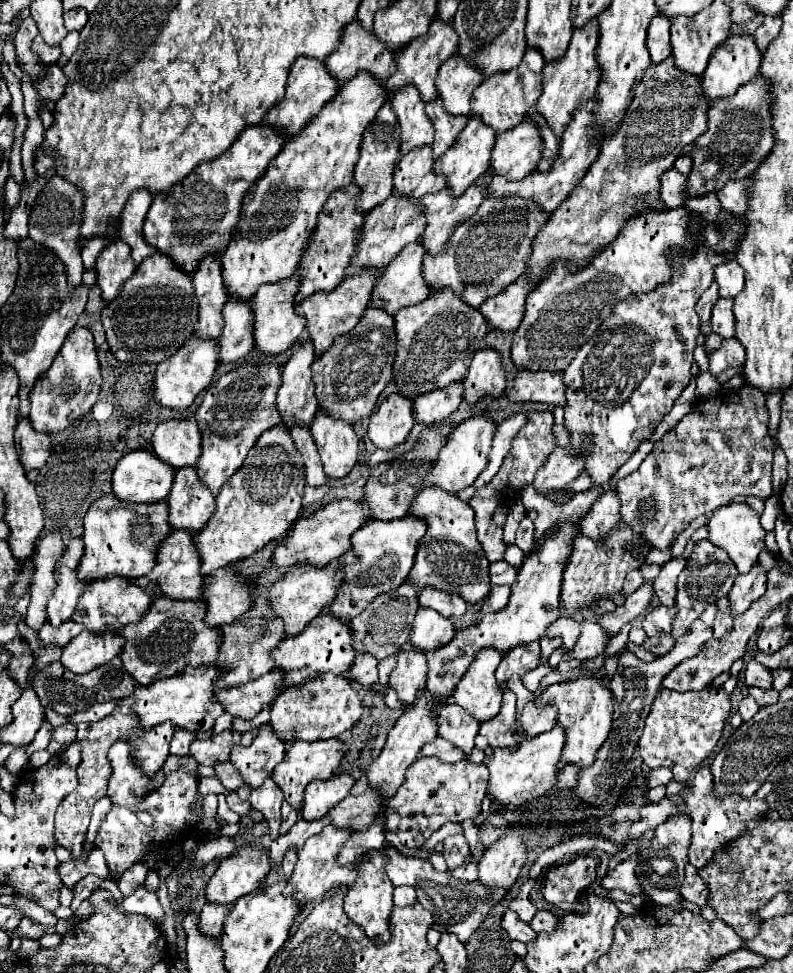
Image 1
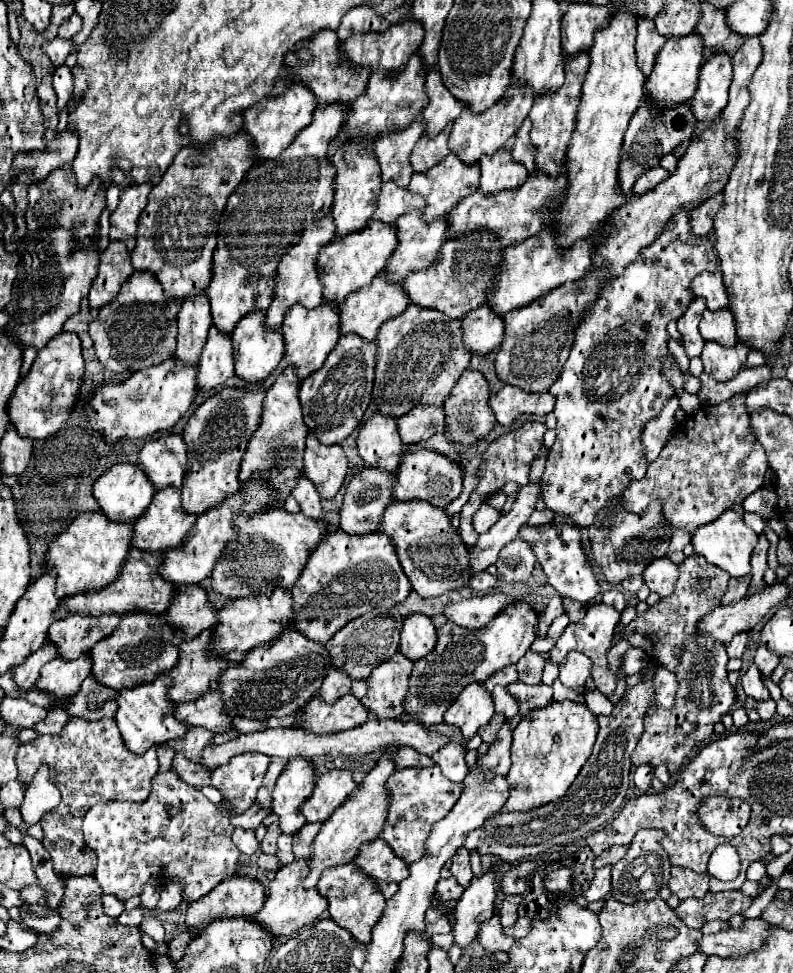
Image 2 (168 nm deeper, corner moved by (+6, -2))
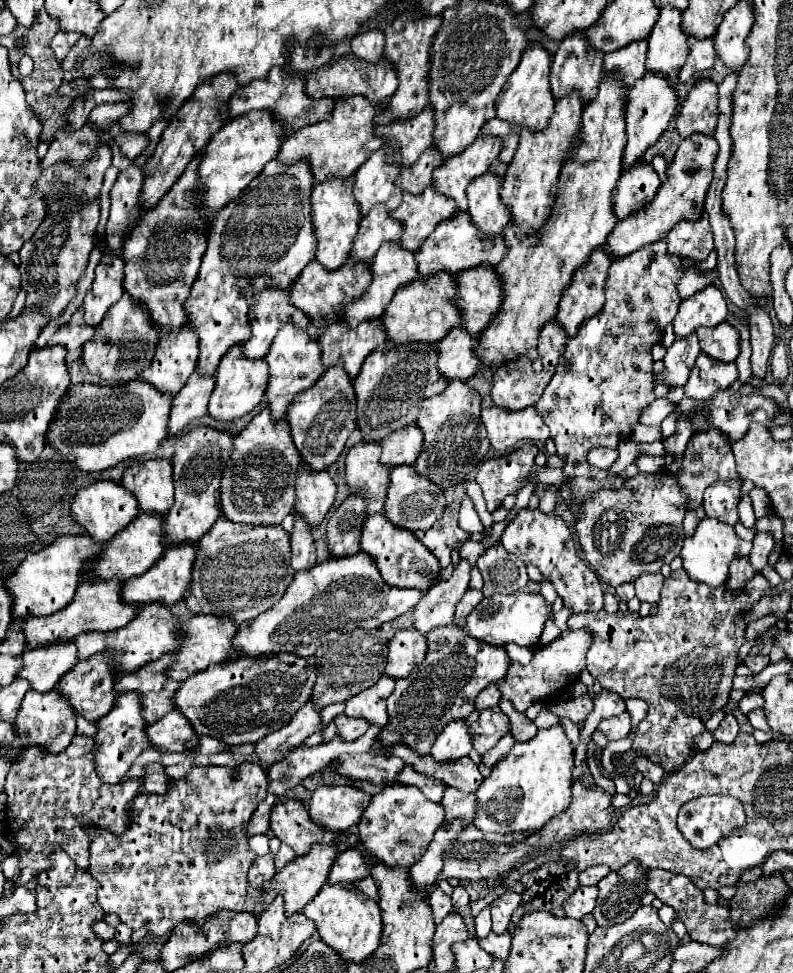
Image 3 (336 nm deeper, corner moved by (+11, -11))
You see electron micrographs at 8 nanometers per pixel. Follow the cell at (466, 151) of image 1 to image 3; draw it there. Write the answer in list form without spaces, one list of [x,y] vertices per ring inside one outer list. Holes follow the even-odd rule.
[[[427,187],[421,195],[403,193],[403,203],[389,215],[403,223],[405,233],[401,237],[401,247],[409,251],[417,251],[423,245],[423,239],[431,235],[435,225],[451,217],[455,211],[455,201],[439,195],[435,189]]]

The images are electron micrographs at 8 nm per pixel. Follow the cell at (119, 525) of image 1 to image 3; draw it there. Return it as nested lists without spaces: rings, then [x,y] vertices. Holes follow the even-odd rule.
[[[67,535],[59,537],[49,547],[29,553],[25,561],[9,573],[5,579],[7,591],[13,599],[13,619],[17,617],[47,617],[63,607],[67,607],[75,595],[81,581],[81,569],[87,559],[95,559],[101,553],[101,543],[93,541],[89,535]]]

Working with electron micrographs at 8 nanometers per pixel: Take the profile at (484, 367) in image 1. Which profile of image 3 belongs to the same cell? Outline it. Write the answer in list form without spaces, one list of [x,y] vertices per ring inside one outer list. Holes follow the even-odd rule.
[[[451,381],[447,389],[423,405],[423,415],[419,415],[417,425],[423,431],[423,447],[419,459],[415,461],[415,471],[431,479],[437,487],[451,489],[459,483],[473,481],[477,467],[491,449],[483,421],[479,419],[481,397],[463,381]]]

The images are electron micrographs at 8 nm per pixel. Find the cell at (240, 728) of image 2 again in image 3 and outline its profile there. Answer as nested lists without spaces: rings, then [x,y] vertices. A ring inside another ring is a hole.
[[[309,701],[293,715],[291,723],[287,723],[279,731],[273,731],[271,735],[255,743],[255,753],[259,755],[259,765],[263,767],[265,773],[269,773],[269,769],[275,763],[285,761],[293,749],[297,749],[311,733],[319,729],[319,723],[321,723],[319,715],[321,711],[317,711]]]

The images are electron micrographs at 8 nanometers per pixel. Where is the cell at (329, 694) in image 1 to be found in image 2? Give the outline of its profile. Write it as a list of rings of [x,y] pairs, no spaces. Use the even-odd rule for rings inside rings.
[[[352,694],[338,698],[334,704],[320,702],[320,698],[310,698],[304,710],[296,712],[296,728],[314,730],[314,734],[330,734],[340,730],[350,730],[368,720],[368,710],[360,706],[360,700]]]

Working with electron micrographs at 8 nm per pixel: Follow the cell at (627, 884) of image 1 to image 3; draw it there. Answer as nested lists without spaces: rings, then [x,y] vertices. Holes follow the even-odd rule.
[[[579,887],[577,893],[573,893],[563,903],[563,911],[567,917],[583,919],[587,913],[593,911],[595,901],[597,901],[597,887]]]

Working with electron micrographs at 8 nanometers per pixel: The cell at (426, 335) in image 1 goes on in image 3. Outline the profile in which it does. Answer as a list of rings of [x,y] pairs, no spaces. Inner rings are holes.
[[[409,343],[391,351],[375,349],[353,381],[357,397],[357,427],[363,443],[379,443],[391,431],[413,425],[423,401],[439,395],[447,381],[437,371],[437,343]]]

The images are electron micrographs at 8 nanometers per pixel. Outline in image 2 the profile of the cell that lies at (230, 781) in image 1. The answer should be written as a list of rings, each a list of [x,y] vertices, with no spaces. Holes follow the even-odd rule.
[[[182,752],[176,754],[176,758],[172,762],[172,770],[176,770],[180,774],[180,778],[184,782],[188,782],[190,786],[212,786],[210,770],[198,762],[186,760]]]

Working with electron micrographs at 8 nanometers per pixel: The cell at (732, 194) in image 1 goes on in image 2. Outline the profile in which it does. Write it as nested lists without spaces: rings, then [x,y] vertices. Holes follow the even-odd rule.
[[[714,194],[706,202],[702,202],[696,210],[690,212],[690,222],[692,222],[692,232],[694,234],[708,234],[714,226],[714,216],[724,206],[724,194]]]

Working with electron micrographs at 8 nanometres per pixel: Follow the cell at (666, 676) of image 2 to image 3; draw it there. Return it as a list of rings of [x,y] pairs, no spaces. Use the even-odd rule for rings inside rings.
[[[621,713],[621,715],[615,715],[615,717],[607,717],[607,719],[601,719],[597,729],[607,737],[607,739],[623,739],[629,735],[631,731],[631,719],[629,719],[629,713]]]

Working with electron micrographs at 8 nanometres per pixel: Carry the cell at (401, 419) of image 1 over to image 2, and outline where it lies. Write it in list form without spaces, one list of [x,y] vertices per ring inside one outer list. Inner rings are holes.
[[[372,414],[360,428],[358,432],[358,454],[360,458],[366,462],[366,466],[374,466],[374,468],[384,468],[388,472],[398,470],[400,466],[400,452],[402,452],[402,442],[400,436],[396,434],[396,418],[388,418],[386,414]]]

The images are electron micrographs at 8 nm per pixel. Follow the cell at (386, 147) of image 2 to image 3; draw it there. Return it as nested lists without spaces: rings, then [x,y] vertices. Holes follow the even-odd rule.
[[[377,153],[377,161],[367,161],[355,173],[353,195],[359,203],[361,215],[367,215],[373,205],[383,203],[389,211],[402,203],[402,191],[395,187],[395,177],[399,175],[397,165],[385,163],[387,153]]]

